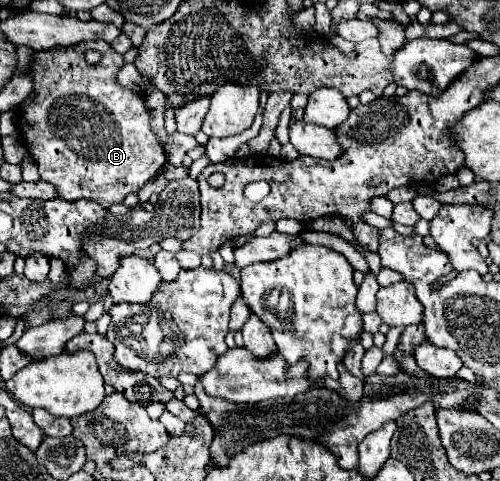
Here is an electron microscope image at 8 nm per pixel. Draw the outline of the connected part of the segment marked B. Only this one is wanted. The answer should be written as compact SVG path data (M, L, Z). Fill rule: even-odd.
M84 41L74 47L38 51L34 57L32 93L36 93L36 99L26 107L22 105L20 139L38 163L40 179L54 185L58 199L92 199L102 207L108 207L110 203L122 203L128 193L138 193L152 177L156 177L166 163L164 149L150 129L144 97L116 83L116 73L122 65L122 55L118 55L106 41ZM86 51L98 51L102 57L100 63L90 65L86 61Z

